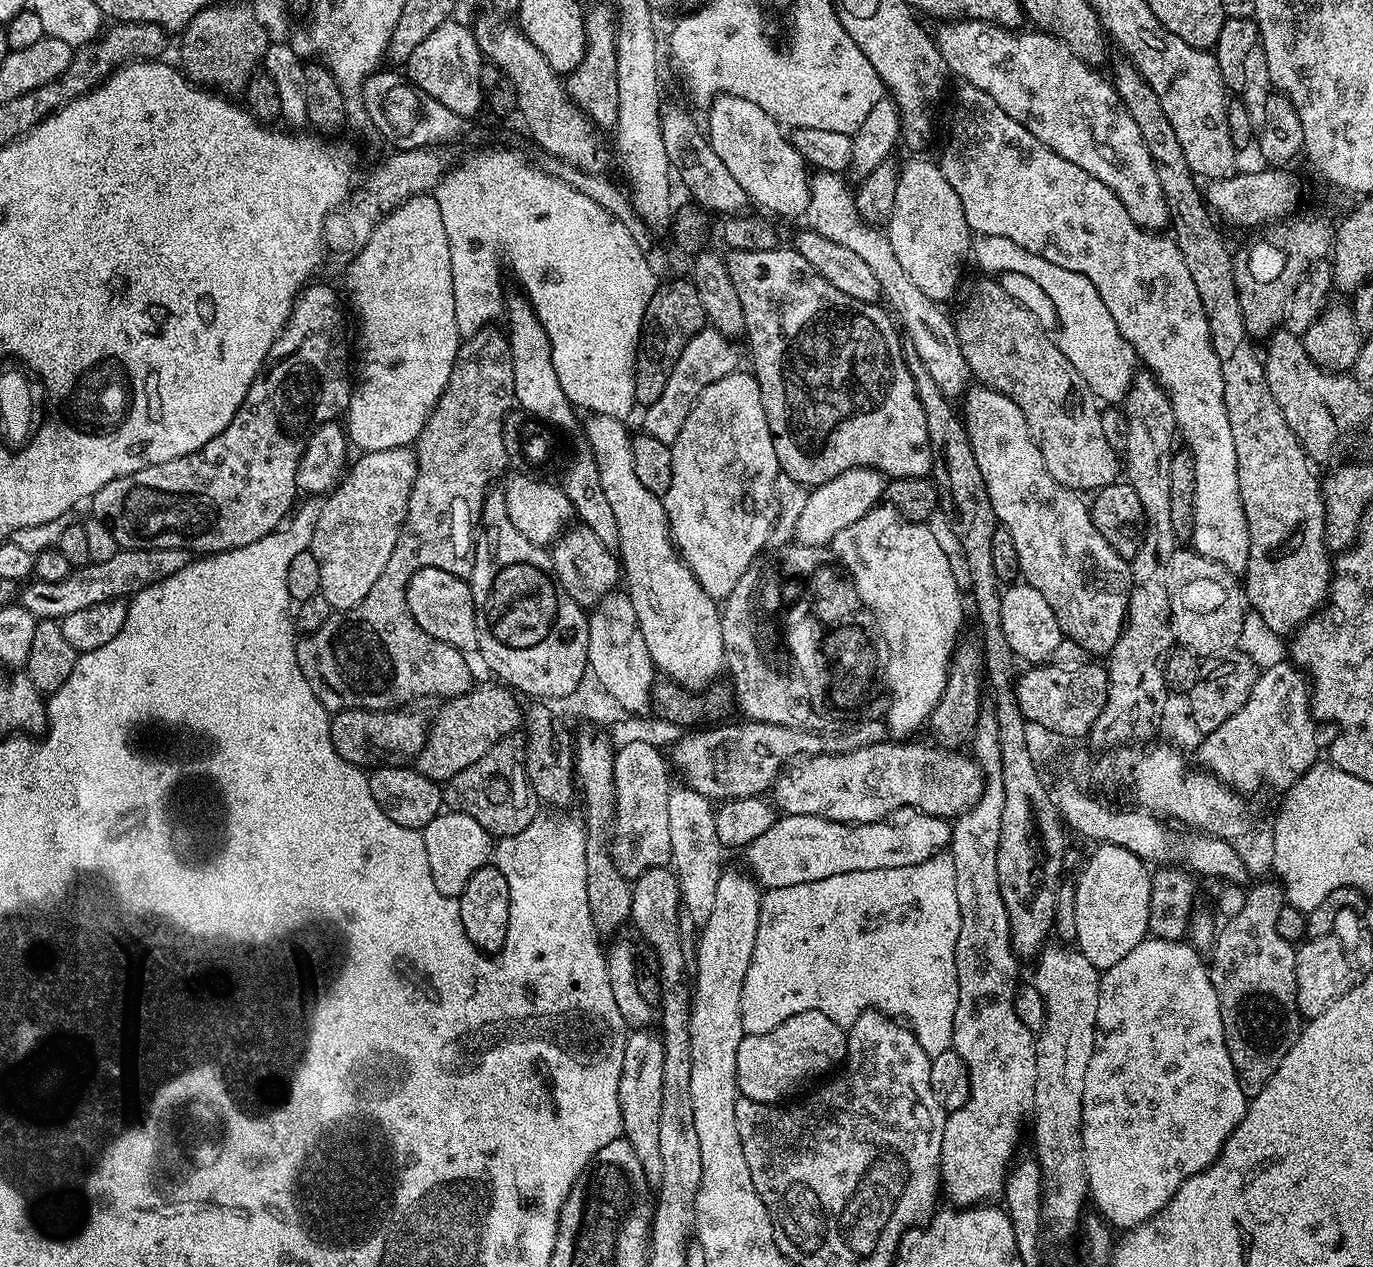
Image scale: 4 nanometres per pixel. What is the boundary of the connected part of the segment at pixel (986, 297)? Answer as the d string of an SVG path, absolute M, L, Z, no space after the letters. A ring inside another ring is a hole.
M984 278L976 297L954 320L969 373L975 379L977 376L983 387L1006 394L1022 410L1046 470L1062 486L1092 494L1117 483L1122 476L1122 460L1102 434L1101 409L1082 374L1070 366L1059 343L1044 333L1035 314L1011 300L1007 290L992 280Z

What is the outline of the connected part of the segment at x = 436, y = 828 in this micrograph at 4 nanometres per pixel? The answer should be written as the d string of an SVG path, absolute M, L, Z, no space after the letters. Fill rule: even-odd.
M451 810L441 811L422 831L434 884L442 894L458 898L462 890L466 890L466 882L470 882L476 871L491 861L488 859L492 856L494 838L478 822L474 822L470 814Z

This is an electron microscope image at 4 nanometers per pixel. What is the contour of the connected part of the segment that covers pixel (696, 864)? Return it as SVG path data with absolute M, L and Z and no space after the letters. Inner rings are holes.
M689 786L673 787L670 794L670 842L671 863L680 884L683 909L686 909L694 924L702 928L711 917L715 905L715 891L718 890L718 879L724 871L722 865L722 840L712 814L713 801L704 797Z

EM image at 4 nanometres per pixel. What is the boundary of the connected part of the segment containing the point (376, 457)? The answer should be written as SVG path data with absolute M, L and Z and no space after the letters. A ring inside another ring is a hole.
M411 447L366 452L357 457L351 461L350 469L340 483L327 495L325 500L328 501L321 506L312 528L310 551L314 558L318 558L319 595L324 596L336 612L349 612L358 607L362 598L370 594L374 582L382 578L382 570L386 570L386 564L405 531L408 503L416 477L416 453Z

